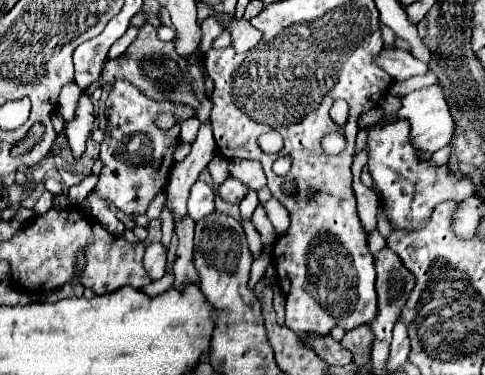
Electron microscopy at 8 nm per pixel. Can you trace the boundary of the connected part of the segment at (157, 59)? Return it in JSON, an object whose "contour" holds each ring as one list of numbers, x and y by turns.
{"contour":[[145,22,139,30,139,36,131,42,131,46,125,50,123,56,119,56,117,60,109,60,105,64,105,70,101,74,101,88,111,86,117,80,127,80,133,86,137,86,137,90,141,94,145,94,151,100,157,102,173,102,173,104,181,104,181,106,191,106,193,110,199,110,201,102,193,92,193,78,189,74,189,64,201,64,201,58,193,56,193,58,183,58,175,52,175,40,171,42,161,42,157,38,157,30,155,26,151,26,149,22]]}

